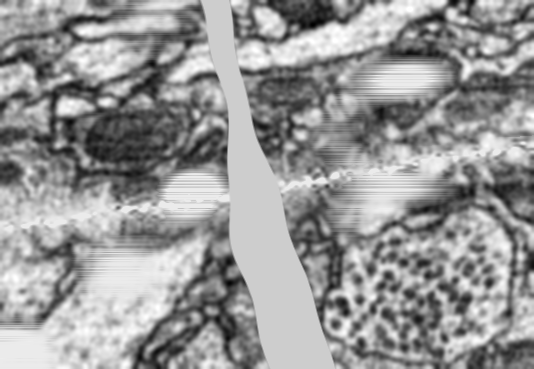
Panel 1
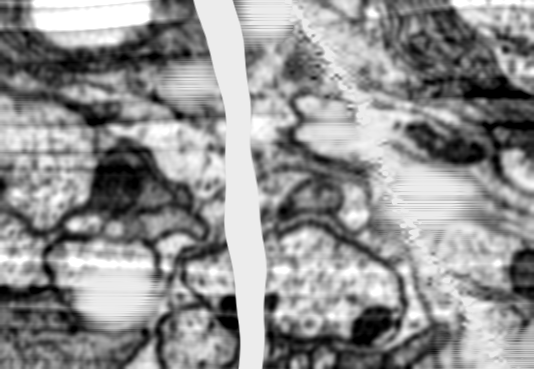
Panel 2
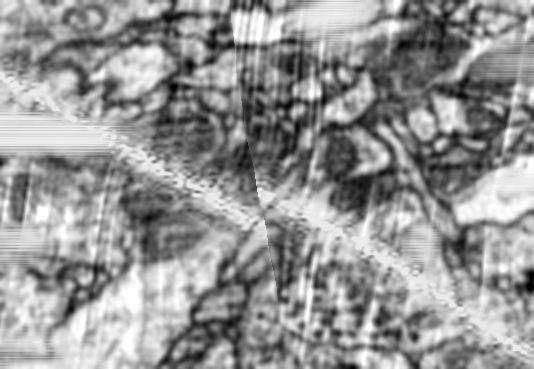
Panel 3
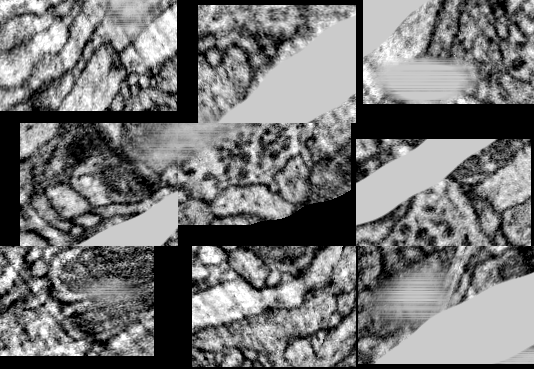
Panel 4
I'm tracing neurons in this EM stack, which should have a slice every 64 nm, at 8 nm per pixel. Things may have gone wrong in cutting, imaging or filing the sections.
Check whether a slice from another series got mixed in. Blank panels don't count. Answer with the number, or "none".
2

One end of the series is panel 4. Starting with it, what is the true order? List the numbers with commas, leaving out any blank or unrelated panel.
4, 3, 1

